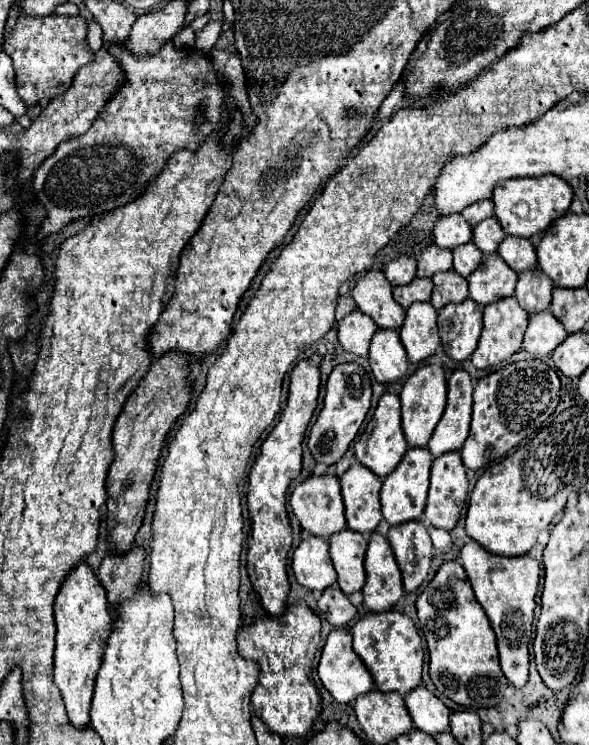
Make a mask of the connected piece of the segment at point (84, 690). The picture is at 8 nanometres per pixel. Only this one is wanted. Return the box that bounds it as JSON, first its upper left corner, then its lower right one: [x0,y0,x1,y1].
[54,560,112,728]

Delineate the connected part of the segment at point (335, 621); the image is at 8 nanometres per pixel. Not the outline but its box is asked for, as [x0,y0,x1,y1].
[318,584,356,628]

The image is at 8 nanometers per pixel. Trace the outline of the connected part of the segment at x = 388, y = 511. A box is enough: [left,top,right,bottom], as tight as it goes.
[380,448,434,526]

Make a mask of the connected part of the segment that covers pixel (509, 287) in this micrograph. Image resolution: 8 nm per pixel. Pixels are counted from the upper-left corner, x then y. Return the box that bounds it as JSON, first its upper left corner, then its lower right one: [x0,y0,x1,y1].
[468,254,516,306]

